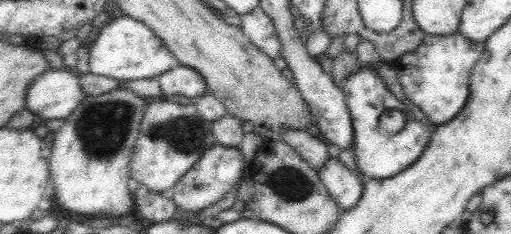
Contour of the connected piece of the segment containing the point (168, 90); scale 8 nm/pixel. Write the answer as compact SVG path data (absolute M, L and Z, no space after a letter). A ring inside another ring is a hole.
M178 64L157 77L161 87L161 97L184 95L195 99L206 93L205 80L197 70Z

